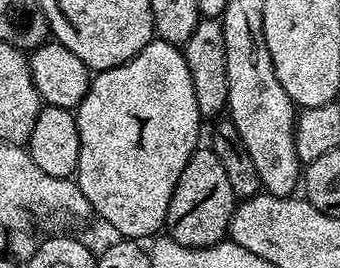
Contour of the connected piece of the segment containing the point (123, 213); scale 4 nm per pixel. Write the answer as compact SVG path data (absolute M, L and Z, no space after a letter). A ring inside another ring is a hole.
M156 38L150 42L145 49L139 54L135 54L135 58L131 58L123 66L112 68L106 72L98 72L89 81L89 89L83 98L83 102L75 110L77 125L79 126L79 162L77 163L77 171L75 179L78 186L83 190L88 202L94 208L94 211L115 231L121 232L125 238L142 238L141 236L149 236L153 238L158 235L157 232L166 227L169 218L169 203L175 194L175 186L179 182L179 174L183 174L183 166L187 166L187 162L191 158L191 154L196 152L199 147L197 135L201 132L201 123L203 117L199 106L195 102L195 86L191 82L191 70L185 61L185 53L176 44L169 44L166 40L158 40Z

